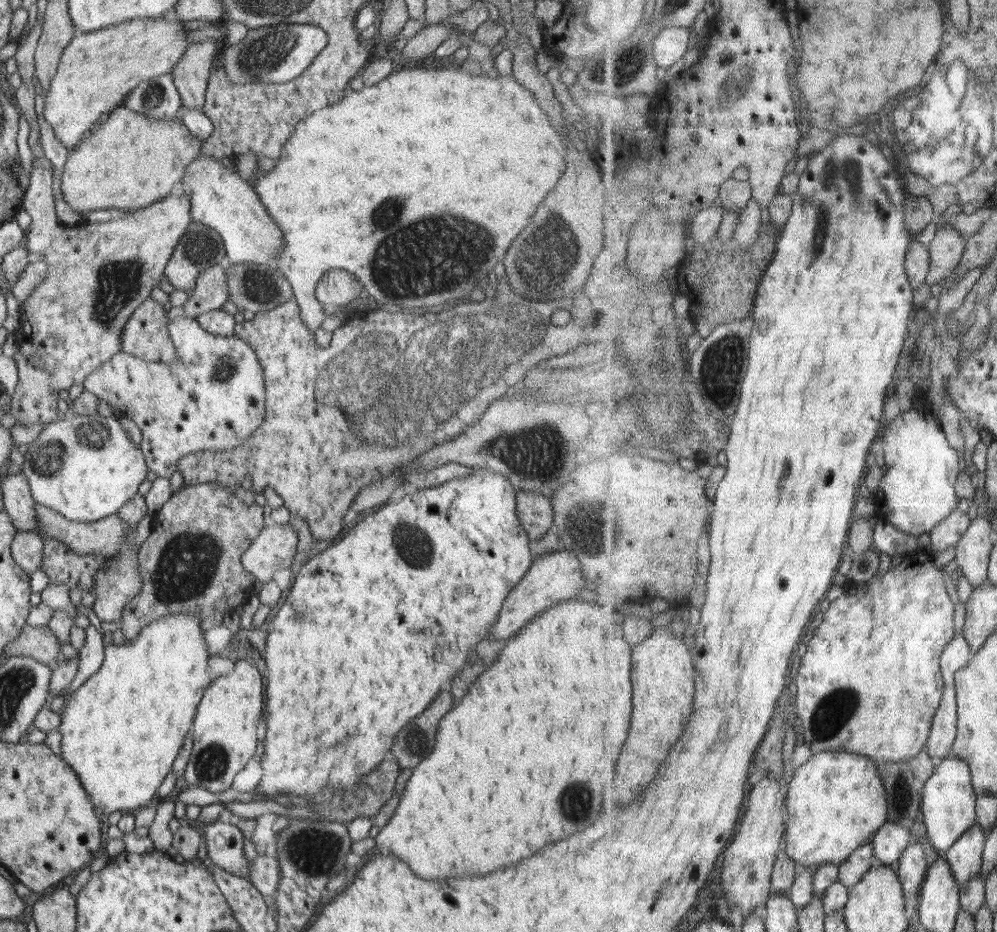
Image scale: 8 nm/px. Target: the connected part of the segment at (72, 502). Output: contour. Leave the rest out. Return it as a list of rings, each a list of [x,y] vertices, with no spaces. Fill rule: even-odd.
[[[72,410],[60,414],[44,427],[24,455],[22,474],[26,476],[33,501],[62,514],[68,521],[90,523],[118,514],[126,501],[138,493],[139,485],[147,477],[148,464],[144,460],[141,446],[135,446],[122,428],[119,417],[73,415]]]

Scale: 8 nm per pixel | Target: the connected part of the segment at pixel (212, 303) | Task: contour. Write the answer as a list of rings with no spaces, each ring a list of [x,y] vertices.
[[[220,265],[206,268],[198,275],[196,284],[190,291],[190,297],[182,306],[183,316],[191,318],[206,311],[220,309],[229,296],[226,269]]]

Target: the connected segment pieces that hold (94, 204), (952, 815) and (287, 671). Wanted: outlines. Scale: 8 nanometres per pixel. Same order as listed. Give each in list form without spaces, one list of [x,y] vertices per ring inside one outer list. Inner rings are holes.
[[[118,107],[90,137],[69,150],[60,178],[62,198],[79,213],[107,208],[126,212],[152,205],[171,195],[201,145],[177,119],[151,120]]]
[[[952,756],[939,761],[934,776],[925,783],[923,815],[933,846],[940,853],[949,851],[968,830],[979,822],[978,789],[974,784],[971,764],[962,757]]]
[[[478,468],[468,478],[454,478],[439,486],[411,489],[400,502],[386,502],[386,505],[380,507],[377,512],[371,513],[358,523],[356,528],[352,528],[342,540],[308,559],[296,576],[294,584],[288,589],[290,595],[275,613],[272,619],[274,630],[268,633],[265,644],[268,684],[266,684],[266,732],[262,744],[260,772],[266,774],[266,780],[259,782],[254,791],[270,794],[271,798],[286,796],[284,792],[290,792],[292,796],[294,794],[310,796],[328,786],[350,789],[360,784],[364,775],[374,771],[374,766],[378,765],[380,760],[384,760],[384,754],[390,750],[394,736],[410,720],[415,719],[430,706],[440,692],[442,684],[462,670],[468,652],[476,648],[482,639],[487,638],[502,609],[502,601],[530,569],[533,563],[529,548],[531,540],[517,516],[516,490],[510,486],[510,481],[502,473]]]

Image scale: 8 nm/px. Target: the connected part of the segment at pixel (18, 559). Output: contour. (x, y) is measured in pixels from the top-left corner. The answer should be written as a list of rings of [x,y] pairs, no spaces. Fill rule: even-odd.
[[[16,533],[12,540],[11,556],[24,572],[35,575],[42,565],[43,541],[36,533]]]

